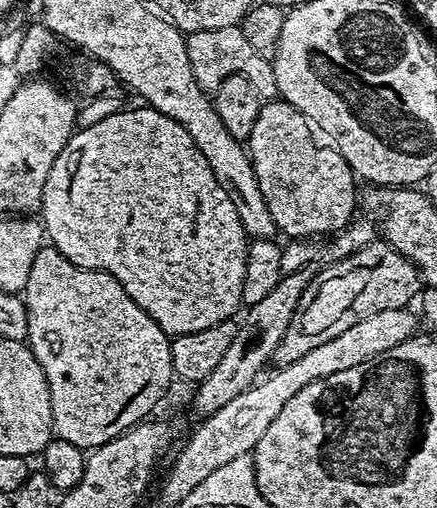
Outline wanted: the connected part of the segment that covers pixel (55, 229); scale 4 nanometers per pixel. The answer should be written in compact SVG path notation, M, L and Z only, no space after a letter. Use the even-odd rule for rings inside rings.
M140 106L133 107L130 111L129 108L122 109L111 117L103 117L103 121L96 125L74 130L67 145L63 145L59 157L55 157L51 173L47 173L47 185L43 189L39 219L44 224L44 234L48 242L59 253L63 253L67 261L83 269L102 271L115 277L115 281L119 281L119 285L127 289L127 297L131 297L131 301L135 301L135 305L139 305L143 313L152 317L166 335L172 337L183 333L199 333L199 329L211 329L211 325L219 325L238 314L242 306L243 272L247 269L250 240L243 229L243 221L239 221L239 213L235 213L235 205L231 205L231 197L227 197L223 185L215 181L215 173L211 173L211 165L207 165L207 157L199 153L199 145L195 145L191 133L187 133L187 129L179 125L179 121L159 113L155 108Z

